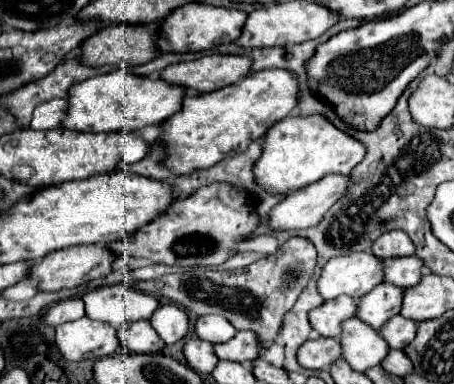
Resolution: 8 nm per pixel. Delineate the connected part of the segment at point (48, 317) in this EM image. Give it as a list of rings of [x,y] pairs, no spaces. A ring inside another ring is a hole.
[[[65,299],[65,301],[59,301],[57,305],[49,307],[47,313],[43,315],[43,321],[51,327],[57,327],[61,323],[81,319],[83,315],[85,315],[85,305],[81,299]]]

